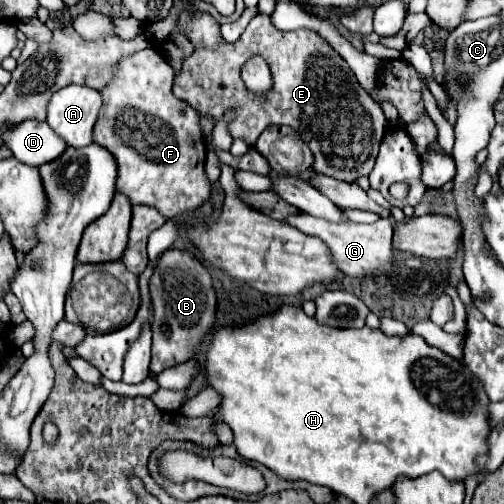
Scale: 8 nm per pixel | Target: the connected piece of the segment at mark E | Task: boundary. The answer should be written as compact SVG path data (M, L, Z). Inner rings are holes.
M192 7L182 9L178 27L194 45L194 53L184 59L182 71L174 79L174 95L180 101L192 105L214 123L224 113L234 111L228 133L234 139L242 139L248 147L256 145L256 139L268 125L290 125L310 137L308 147L316 159L312 167L316 173L346 183L370 175L390 123L384 119L380 105L360 87L346 61L320 35L308 29L284 33L270 23L268 15L256 15L242 37L236 43L228 43L216 19ZM256 53L268 59L274 77L274 87L266 99L254 97L240 79L242 65Z

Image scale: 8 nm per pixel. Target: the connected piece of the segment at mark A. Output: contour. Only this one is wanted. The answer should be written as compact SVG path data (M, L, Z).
M68 85L56 91L48 103L46 123L70 147L86 147L92 143L92 127L102 105L96 89Z

